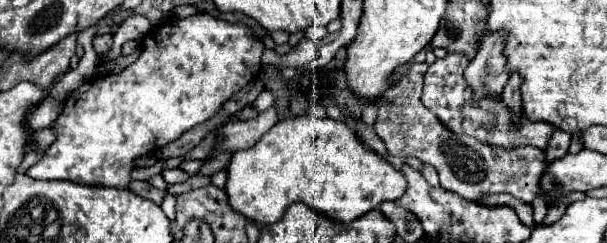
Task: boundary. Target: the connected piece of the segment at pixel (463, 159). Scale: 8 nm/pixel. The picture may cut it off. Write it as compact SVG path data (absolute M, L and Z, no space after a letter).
M413 63L409 71L387 91L387 99L381 101L375 121L375 133L383 139L391 157L417 157L419 161L435 167L441 187L463 195L465 199L477 199L483 193L509 193L523 203L531 205L537 197L539 175L545 169L543 149L517 147L511 151L493 149L467 135L455 135L449 131L427 107L421 103L423 75L427 63Z

